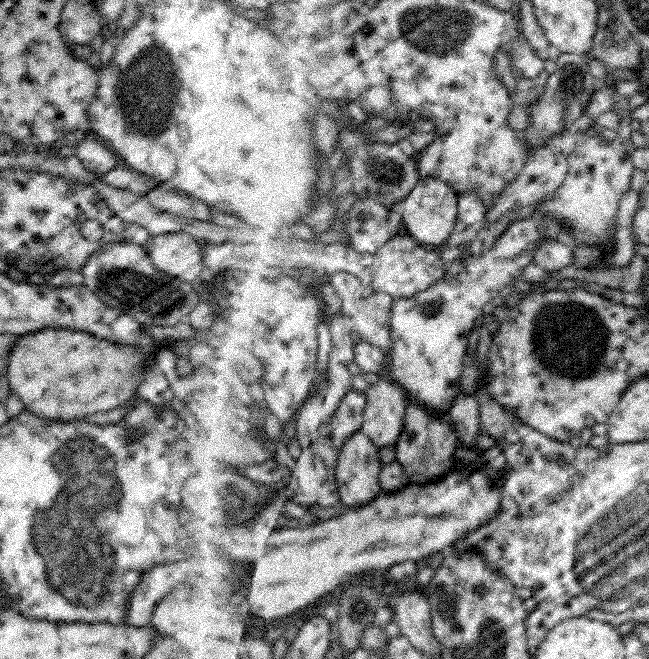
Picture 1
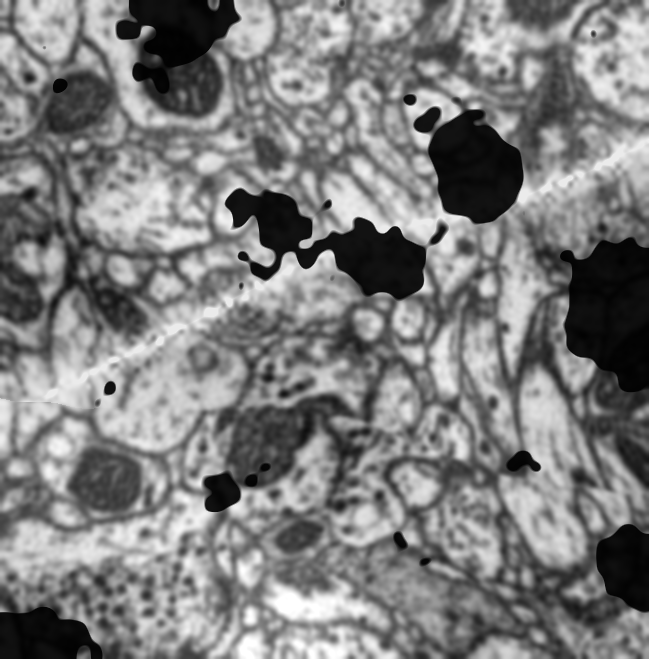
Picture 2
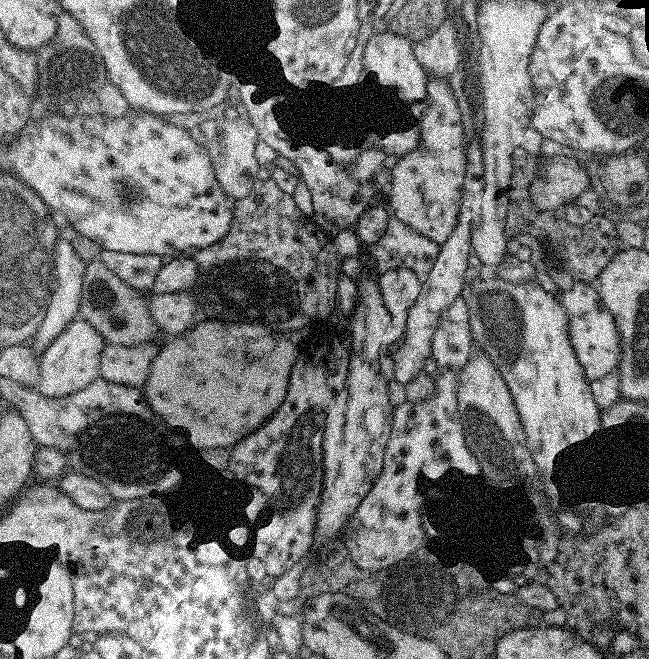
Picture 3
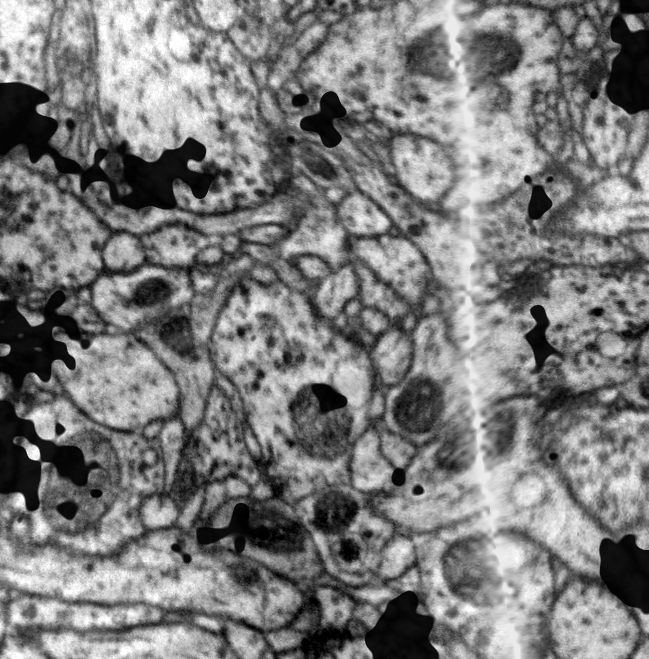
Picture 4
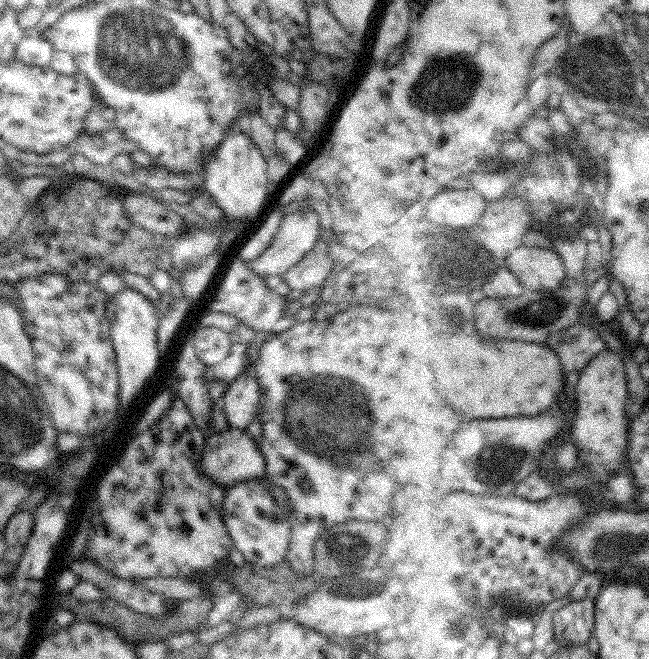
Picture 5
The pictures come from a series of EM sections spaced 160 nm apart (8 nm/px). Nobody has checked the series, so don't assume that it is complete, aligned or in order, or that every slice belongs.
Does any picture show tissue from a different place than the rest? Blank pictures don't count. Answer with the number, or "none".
none

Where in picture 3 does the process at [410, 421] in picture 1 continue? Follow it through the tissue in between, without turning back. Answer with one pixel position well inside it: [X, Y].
[426, 187]

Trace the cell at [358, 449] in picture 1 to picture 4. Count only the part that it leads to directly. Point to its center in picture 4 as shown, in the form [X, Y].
[369, 472]

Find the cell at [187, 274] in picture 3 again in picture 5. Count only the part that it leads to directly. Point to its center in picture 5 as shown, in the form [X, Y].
[539, 269]

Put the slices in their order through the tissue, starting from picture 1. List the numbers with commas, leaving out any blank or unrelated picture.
1, 4, 5, 2, 3

